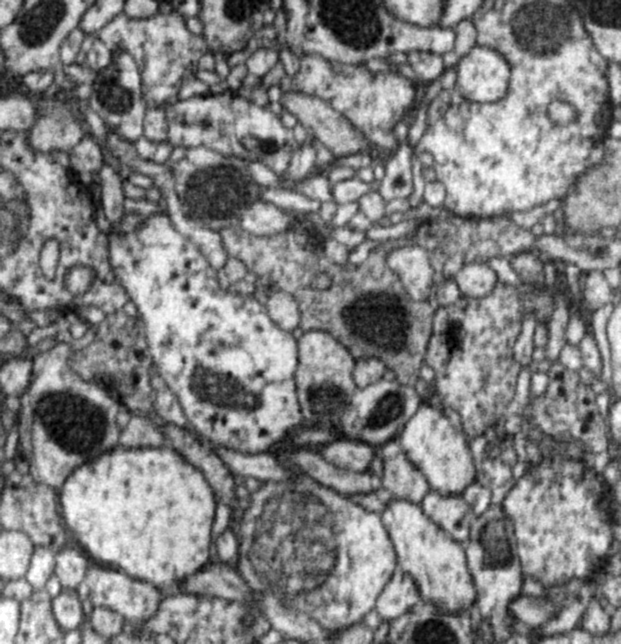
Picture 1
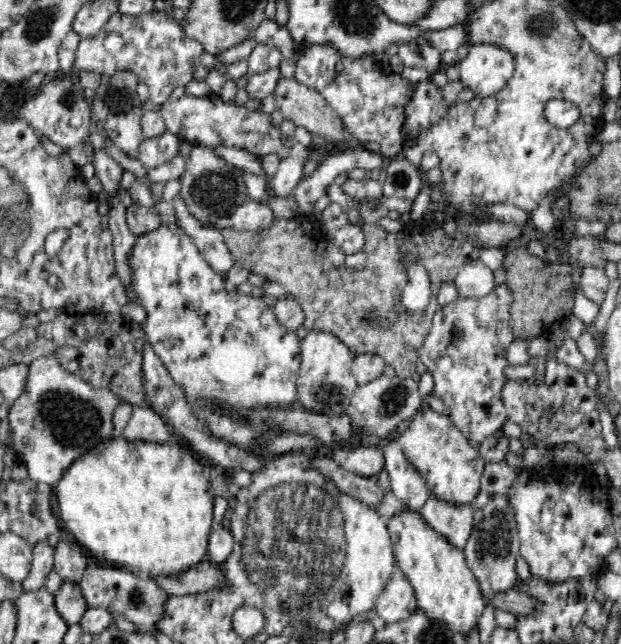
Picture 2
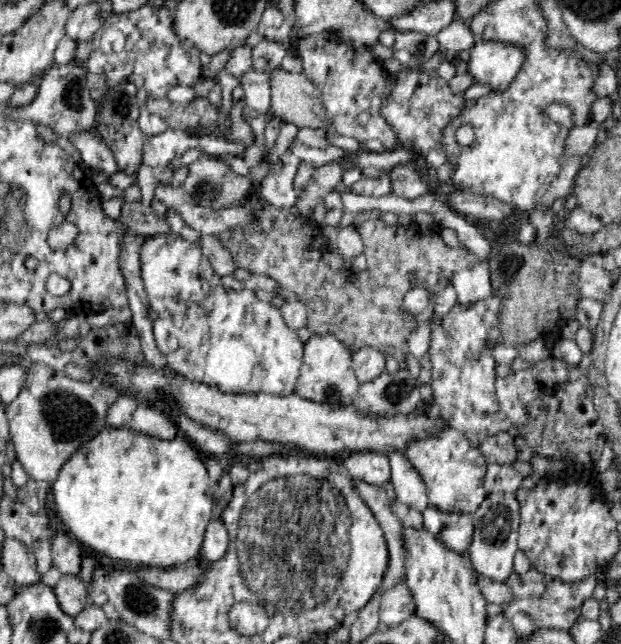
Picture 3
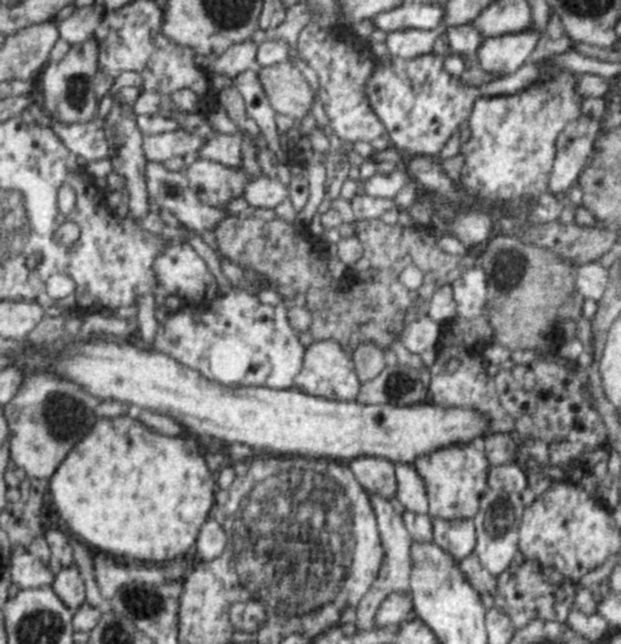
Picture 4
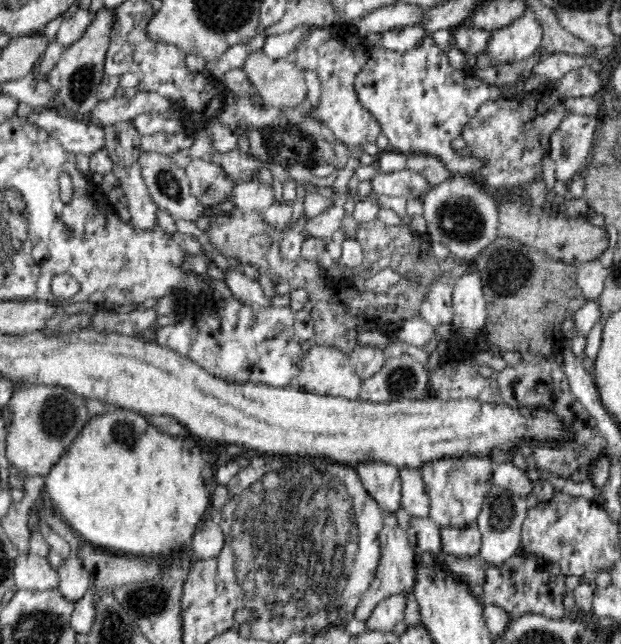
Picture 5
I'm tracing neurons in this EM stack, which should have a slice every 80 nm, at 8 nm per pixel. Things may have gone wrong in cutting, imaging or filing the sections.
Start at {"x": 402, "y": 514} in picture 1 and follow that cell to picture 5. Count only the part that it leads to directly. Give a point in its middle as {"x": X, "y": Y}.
{"x": 449, "y": 611}

